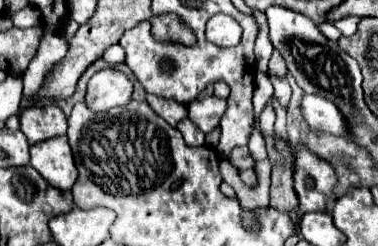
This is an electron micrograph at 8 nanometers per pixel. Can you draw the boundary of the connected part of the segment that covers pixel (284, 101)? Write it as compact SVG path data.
M272 79L274 85L274 97L280 101L282 107L288 107L290 103L290 85L286 79Z

